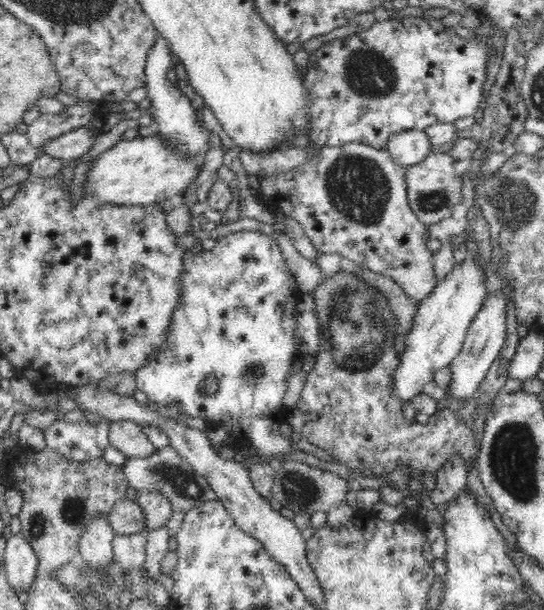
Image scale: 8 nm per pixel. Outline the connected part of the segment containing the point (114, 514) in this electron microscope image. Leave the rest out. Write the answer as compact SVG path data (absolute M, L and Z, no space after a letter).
M125 497L119 499L116 503L108 514L110 526L115 534L125 536L141 533L146 528L147 518L137 500Z

